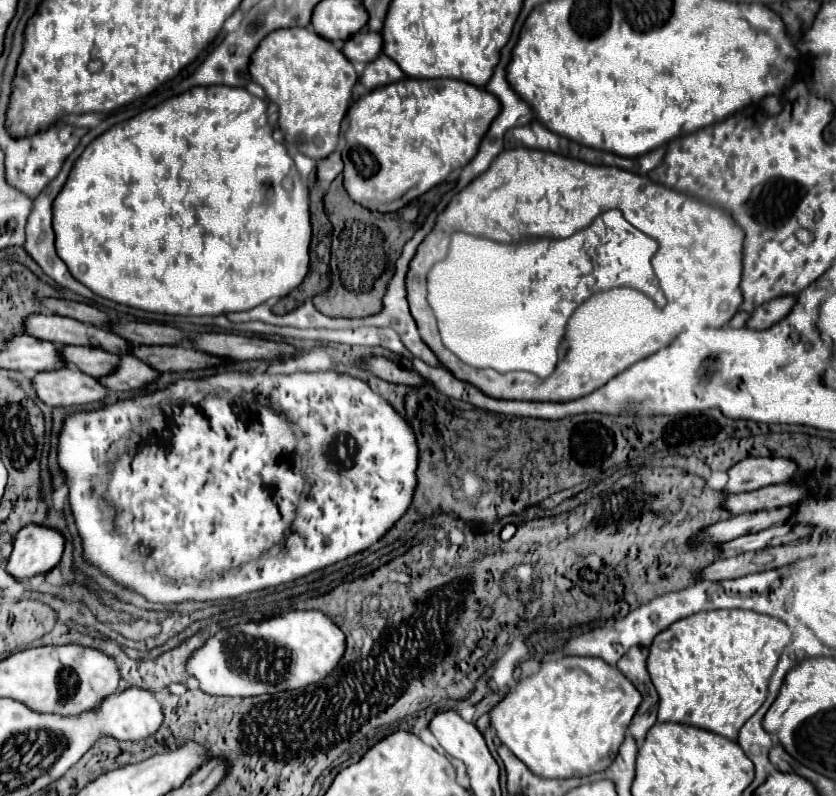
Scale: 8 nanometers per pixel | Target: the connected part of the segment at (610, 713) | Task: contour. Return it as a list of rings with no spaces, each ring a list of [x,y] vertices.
[[[564,656],[562,660],[542,662],[538,674],[522,678],[492,712],[492,726],[502,740],[534,774],[542,778],[574,778],[606,770],[626,736],[626,728],[640,706],[640,692],[616,668],[600,658]]]

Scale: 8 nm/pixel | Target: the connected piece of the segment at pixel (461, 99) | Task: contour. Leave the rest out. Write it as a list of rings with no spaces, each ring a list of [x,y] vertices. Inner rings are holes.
[[[406,78],[386,84],[358,98],[350,110],[350,126],[346,130],[344,186],[350,198],[368,210],[386,212],[386,204],[400,200],[410,188],[418,186],[418,194],[428,192],[448,178],[450,172],[464,168],[478,152],[492,120],[500,114],[500,102],[486,88],[472,86],[462,80],[414,80]]]

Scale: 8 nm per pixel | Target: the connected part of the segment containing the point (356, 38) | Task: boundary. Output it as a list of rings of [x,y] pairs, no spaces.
[[[360,30],[358,34],[354,34],[346,46],[344,46],[344,56],[352,62],[374,62],[378,58],[378,54],[382,52],[384,40],[380,34],[370,32],[370,30]]]

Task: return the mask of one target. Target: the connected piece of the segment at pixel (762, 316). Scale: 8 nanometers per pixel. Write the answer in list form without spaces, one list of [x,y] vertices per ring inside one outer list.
[[[796,296],[774,298],[772,302],[766,302],[764,306],[758,306],[754,310],[754,314],[750,316],[746,326],[754,328],[754,330],[766,330],[766,328],[774,326],[776,322],[780,322],[792,310],[794,304],[796,304]]]

